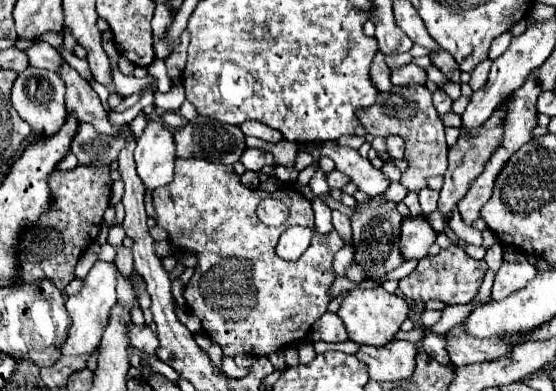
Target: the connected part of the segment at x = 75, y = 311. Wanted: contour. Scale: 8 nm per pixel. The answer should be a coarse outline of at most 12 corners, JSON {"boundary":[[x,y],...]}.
{"boundary":[[116,285],[66,299],[62,355],[90,355],[108,325]]}

